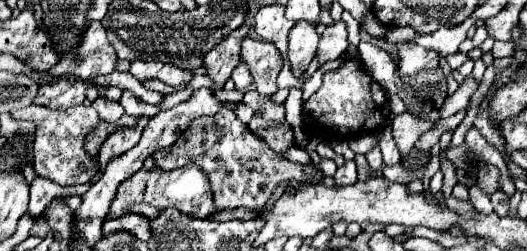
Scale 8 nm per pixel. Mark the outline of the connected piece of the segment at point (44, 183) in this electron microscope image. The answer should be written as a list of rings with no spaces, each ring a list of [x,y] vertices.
[[[37,177],[31,185],[31,201],[29,201],[29,215],[33,219],[39,219],[45,207],[55,199],[55,197],[67,197],[72,195],[81,196],[91,187],[90,183],[77,186],[61,186],[49,179]]]

